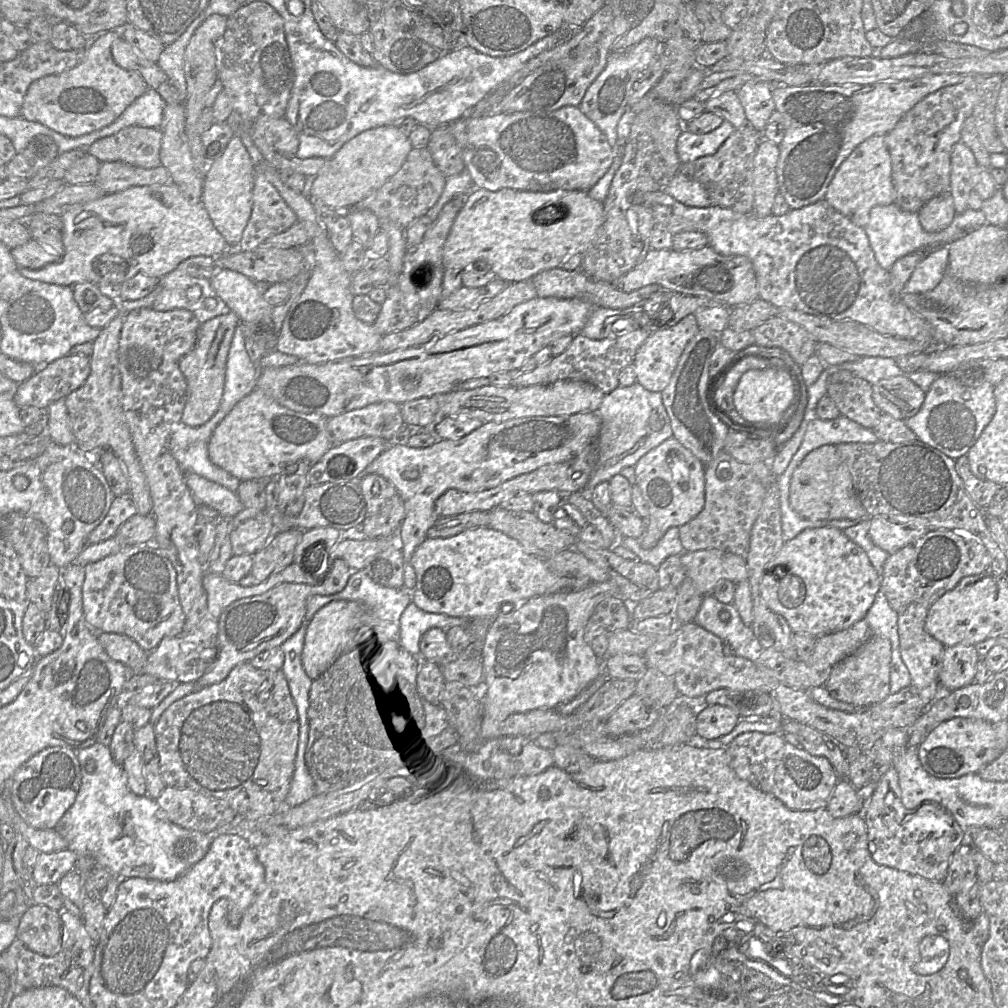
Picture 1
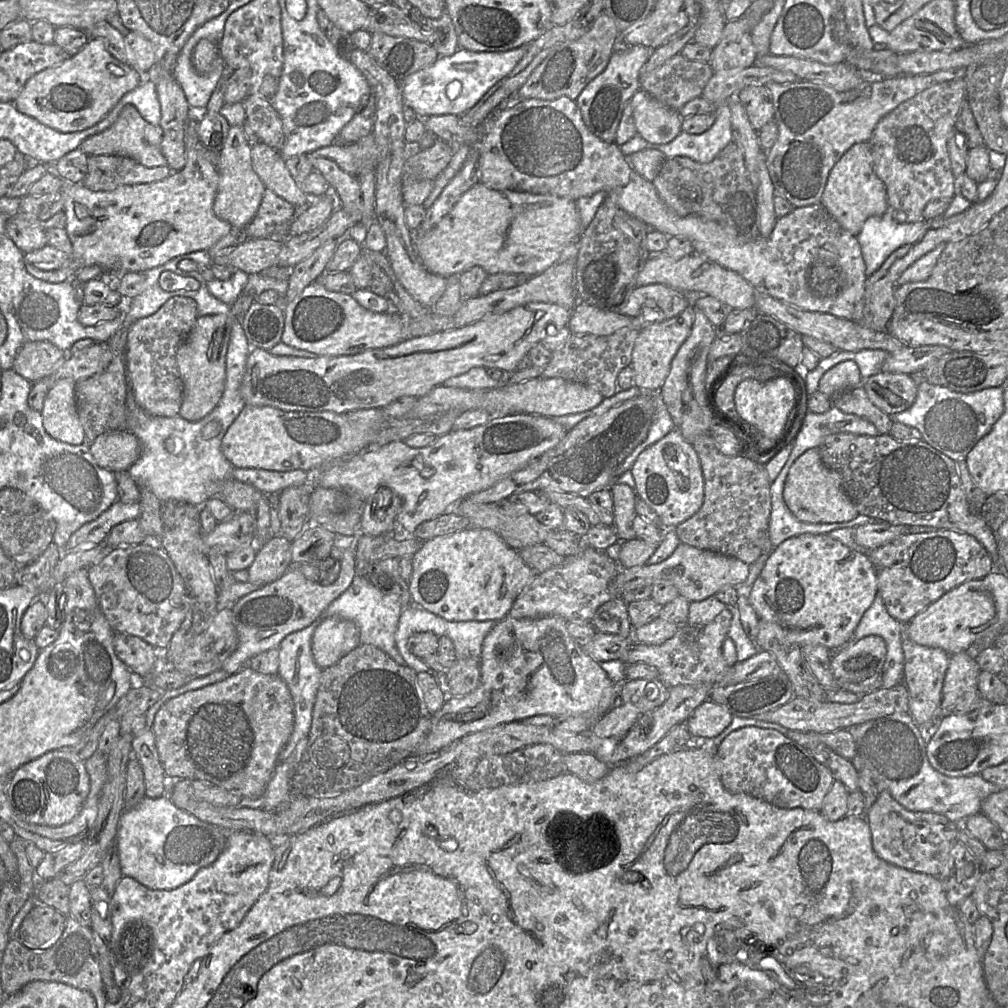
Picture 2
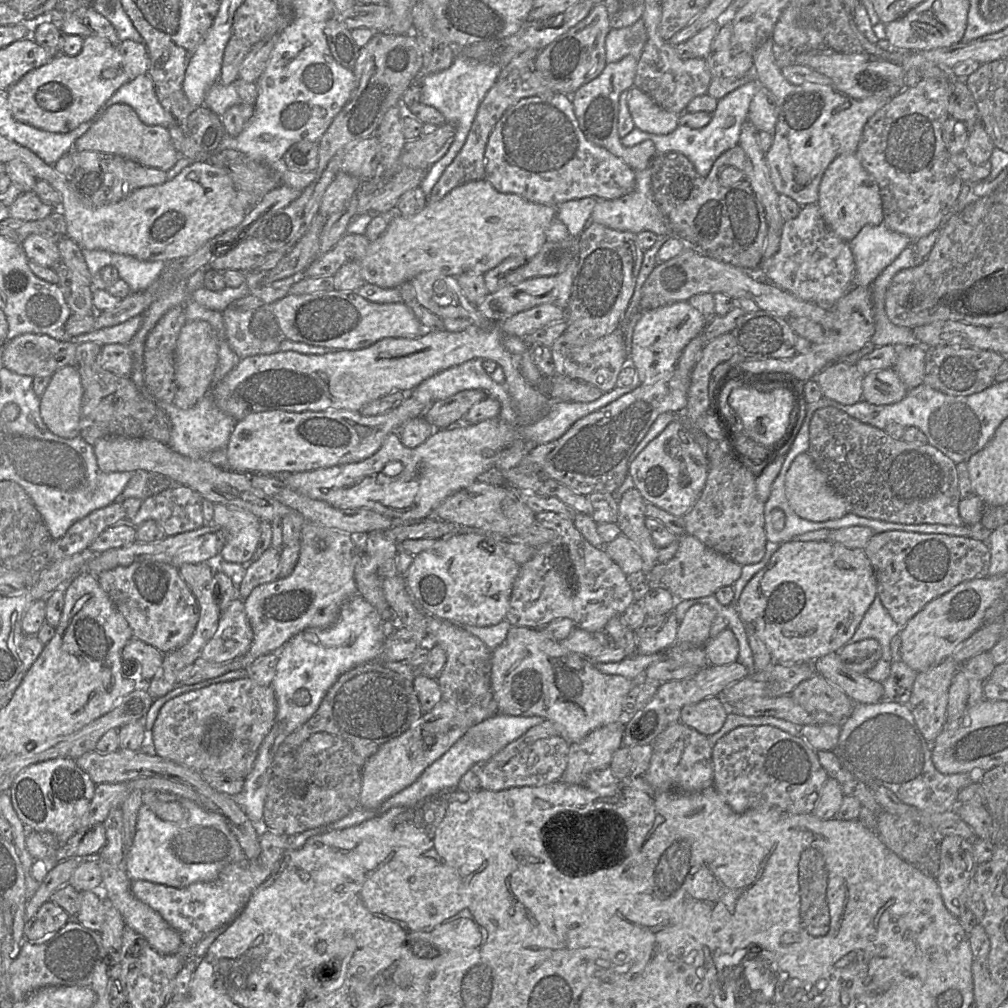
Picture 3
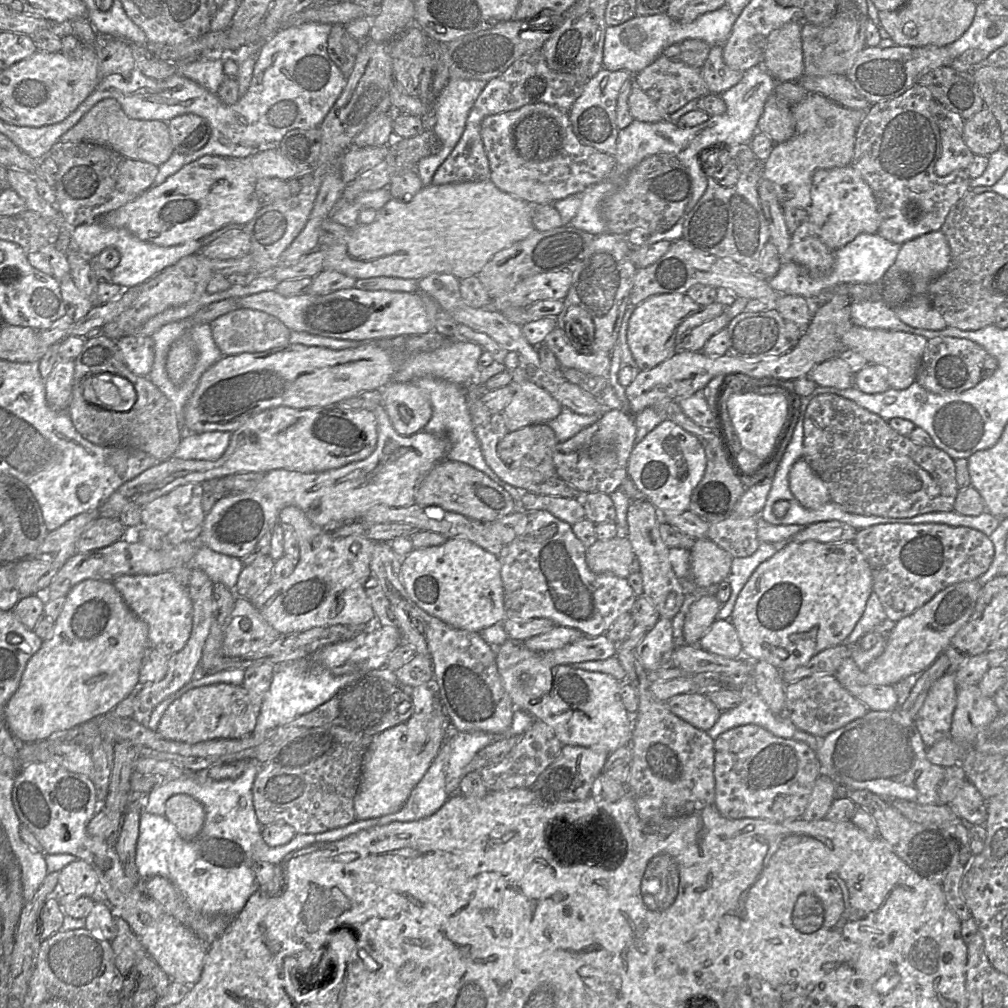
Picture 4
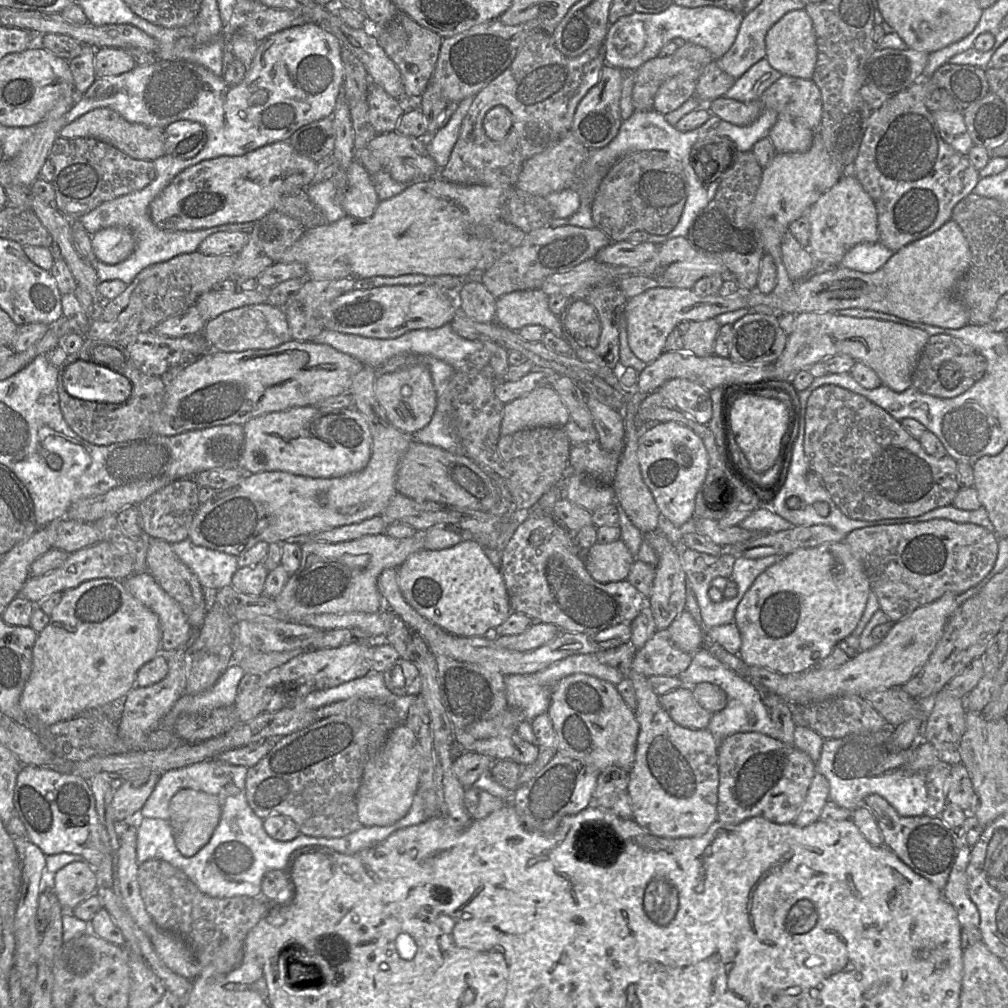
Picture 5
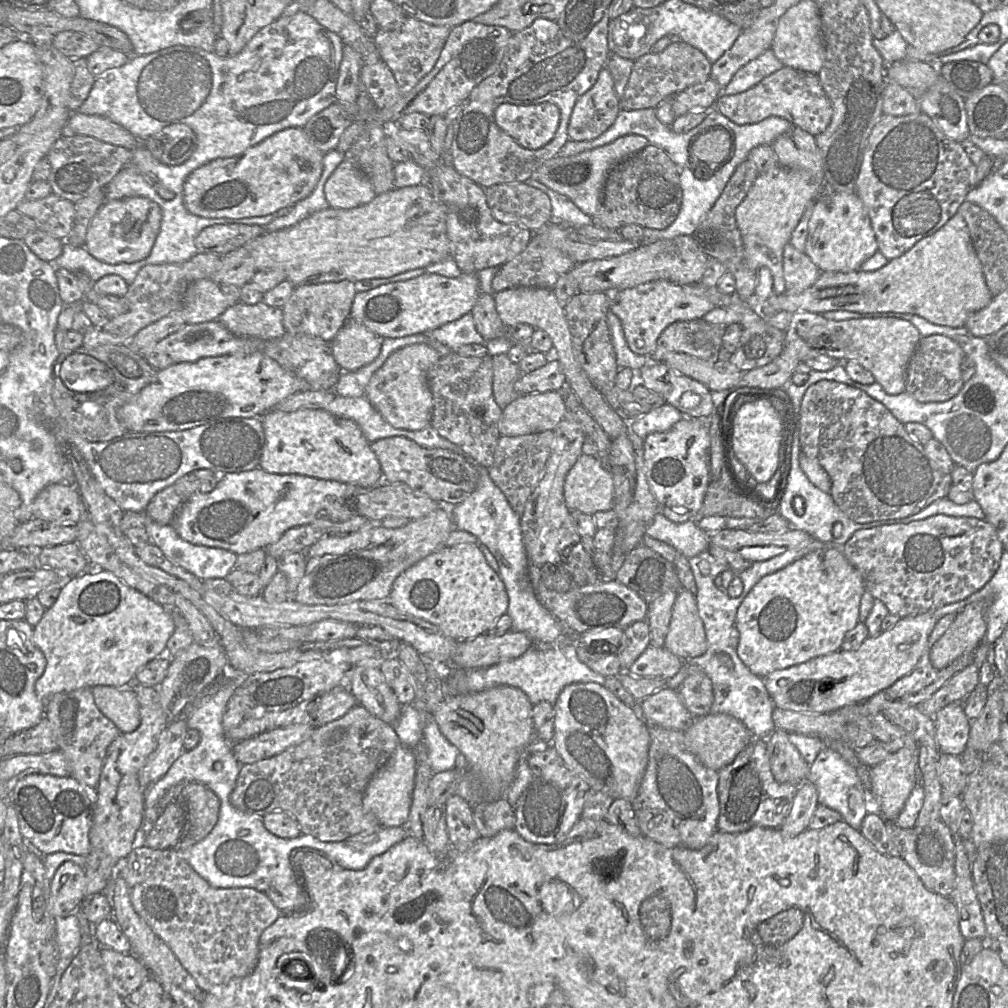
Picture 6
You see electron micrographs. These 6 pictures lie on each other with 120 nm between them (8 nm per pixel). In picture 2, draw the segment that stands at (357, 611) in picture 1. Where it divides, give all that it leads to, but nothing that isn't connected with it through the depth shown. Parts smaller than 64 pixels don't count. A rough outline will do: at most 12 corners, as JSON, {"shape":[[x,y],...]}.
{"shape":[[325,619],[312,636],[321,669],[361,645],[357,625]]}

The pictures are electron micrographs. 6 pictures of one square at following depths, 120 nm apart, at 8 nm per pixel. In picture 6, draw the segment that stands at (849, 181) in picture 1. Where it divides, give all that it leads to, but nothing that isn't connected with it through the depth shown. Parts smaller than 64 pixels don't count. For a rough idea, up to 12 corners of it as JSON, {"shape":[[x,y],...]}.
{"shape":[[856,192],[815,200],[805,253],[852,272],[878,251]]}

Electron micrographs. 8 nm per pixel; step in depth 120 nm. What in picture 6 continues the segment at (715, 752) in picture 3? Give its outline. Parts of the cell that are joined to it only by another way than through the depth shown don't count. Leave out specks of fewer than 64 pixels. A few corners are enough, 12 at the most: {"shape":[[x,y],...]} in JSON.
{"shape":[[766,739],[719,771],[717,829],[779,828],[800,785],[778,783]]}

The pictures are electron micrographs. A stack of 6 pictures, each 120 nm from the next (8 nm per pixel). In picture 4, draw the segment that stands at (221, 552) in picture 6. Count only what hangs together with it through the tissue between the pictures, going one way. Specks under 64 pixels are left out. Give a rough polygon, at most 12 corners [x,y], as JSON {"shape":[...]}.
{"shape":[[199,546],[191,566],[234,590],[241,559]]}

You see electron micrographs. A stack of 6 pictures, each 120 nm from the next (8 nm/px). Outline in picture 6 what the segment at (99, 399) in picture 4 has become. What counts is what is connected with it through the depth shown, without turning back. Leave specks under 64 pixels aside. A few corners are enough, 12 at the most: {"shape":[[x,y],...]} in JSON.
{"shape":[[75,353],[59,369],[77,393],[110,386],[111,370],[96,358]]}

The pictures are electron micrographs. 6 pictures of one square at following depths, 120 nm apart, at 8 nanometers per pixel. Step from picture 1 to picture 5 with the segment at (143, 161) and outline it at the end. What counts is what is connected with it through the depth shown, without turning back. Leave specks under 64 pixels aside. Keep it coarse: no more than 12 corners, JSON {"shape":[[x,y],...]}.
{"shape":[[107,107],[66,124],[64,138],[95,138],[130,157],[165,155],[164,128]]}

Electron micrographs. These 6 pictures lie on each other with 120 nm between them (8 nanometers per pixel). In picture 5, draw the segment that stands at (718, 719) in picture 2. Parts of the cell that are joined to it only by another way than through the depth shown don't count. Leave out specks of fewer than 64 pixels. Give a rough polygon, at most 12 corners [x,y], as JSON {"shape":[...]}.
{"shape":[[692,687],[659,697],[678,725],[706,729],[714,713],[699,705]]}

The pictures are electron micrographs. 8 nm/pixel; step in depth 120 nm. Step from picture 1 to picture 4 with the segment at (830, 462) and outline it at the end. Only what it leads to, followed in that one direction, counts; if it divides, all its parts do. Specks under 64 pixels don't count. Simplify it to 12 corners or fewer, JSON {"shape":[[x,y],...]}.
{"shape":[[803,457],[789,488],[807,509],[831,501],[826,484]]}

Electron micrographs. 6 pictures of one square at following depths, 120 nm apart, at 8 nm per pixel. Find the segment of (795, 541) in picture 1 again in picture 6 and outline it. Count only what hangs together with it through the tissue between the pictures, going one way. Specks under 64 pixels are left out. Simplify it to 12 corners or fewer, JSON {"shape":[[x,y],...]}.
{"shape":[[841,547],[762,577],[737,610],[764,679],[838,651],[865,591]]}

